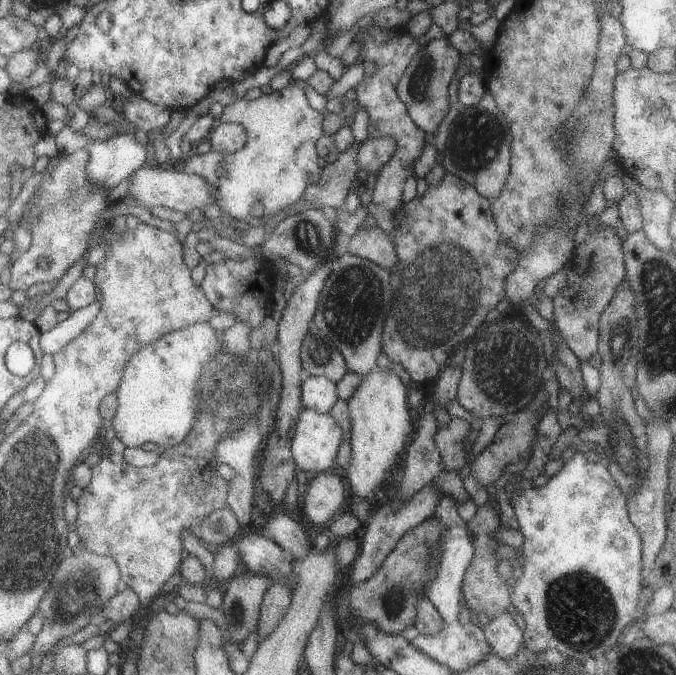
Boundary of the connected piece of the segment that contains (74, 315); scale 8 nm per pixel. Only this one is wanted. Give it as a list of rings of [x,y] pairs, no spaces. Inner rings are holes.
[[[95,300],[89,306],[71,312],[63,322],[59,322],[57,326],[53,326],[49,332],[39,336],[39,348],[43,350],[43,354],[55,354],[57,350],[61,350],[67,342],[71,342],[75,336],[79,336],[97,316],[101,304]]]

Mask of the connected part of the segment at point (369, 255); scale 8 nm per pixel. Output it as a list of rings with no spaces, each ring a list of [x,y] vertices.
[[[373,222],[365,224],[363,230],[357,230],[347,244],[347,254],[365,258],[373,264],[379,264],[385,270],[397,266],[397,252],[391,240],[377,228]]]

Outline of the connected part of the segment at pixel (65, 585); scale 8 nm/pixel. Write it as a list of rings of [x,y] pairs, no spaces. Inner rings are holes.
[[[71,550],[57,566],[51,584],[37,606],[43,614],[43,628],[35,634],[35,642],[29,654],[45,656],[55,644],[69,644],[91,622],[97,622],[103,606],[121,590],[121,572],[111,556],[97,556],[89,550]]]

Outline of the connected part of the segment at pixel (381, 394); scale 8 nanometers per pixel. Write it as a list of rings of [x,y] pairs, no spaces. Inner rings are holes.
[[[373,368],[369,374],[361,376],[361,384],[347,400],[347,412],[351,420],[349,444],[351,444],[351,460],[345,468],[349,478],[349,488],[359,500],[371,500],[375,492],[379,492],[381,482],[393,472],[395,460],[403,450],[405,442],[413,436],[413,418],[415,414],[407,408],[407,386],[399,382],[399,378],[389,372],[379,372]]]

